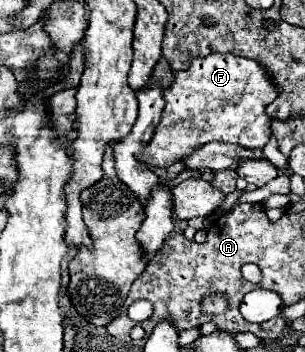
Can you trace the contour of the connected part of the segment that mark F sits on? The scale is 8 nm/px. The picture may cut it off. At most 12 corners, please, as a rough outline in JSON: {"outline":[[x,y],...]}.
{"outline":[[194,58],[162,88],[140,162],[264,148],[278,90],[258,62]]}

